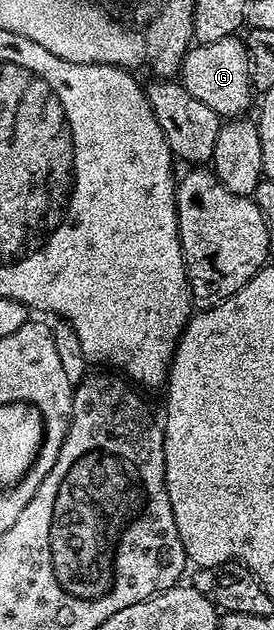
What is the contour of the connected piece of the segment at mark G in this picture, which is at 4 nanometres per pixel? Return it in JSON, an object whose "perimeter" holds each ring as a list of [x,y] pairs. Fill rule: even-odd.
{"perimeter":[[[237,36],[190,46],[181,62],[179,81],[195,100],[203,100],[207,108],[225,120],[244,115],[245,109],[255,102],[255,87],[249,81],[249,51]]]}

